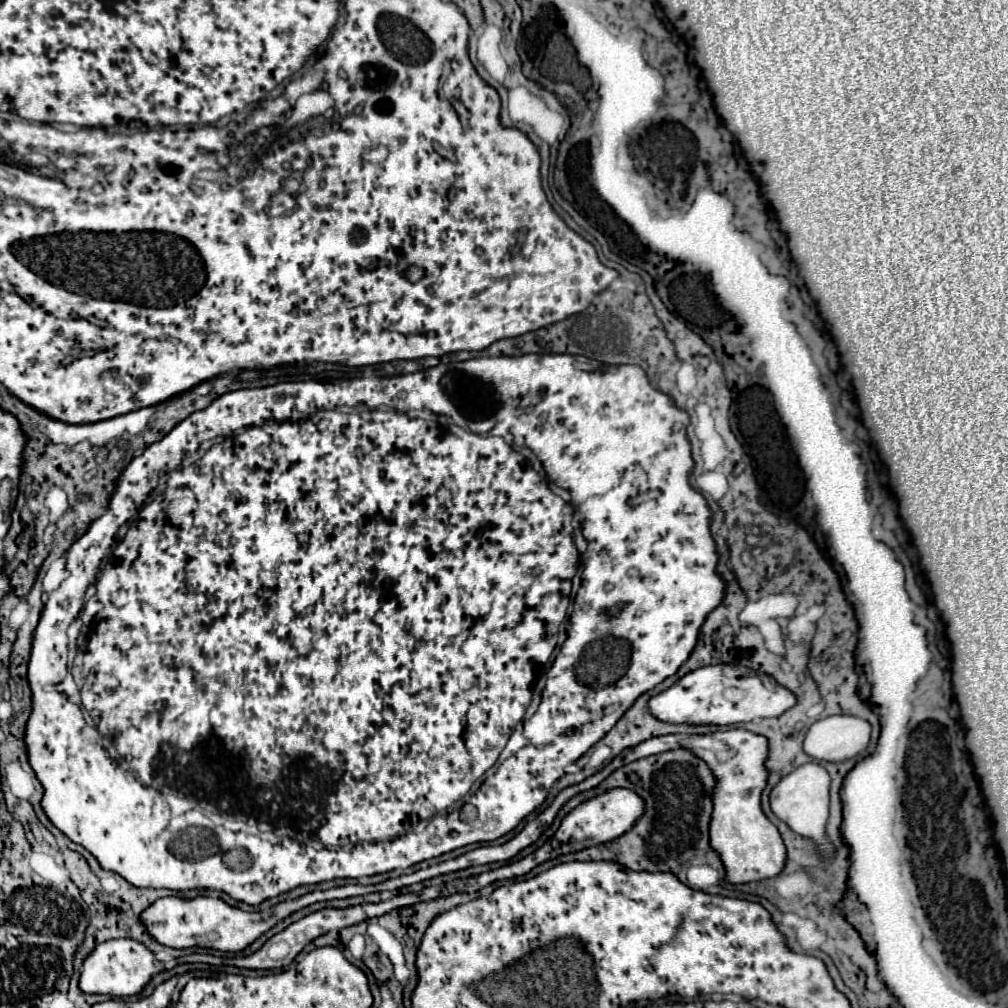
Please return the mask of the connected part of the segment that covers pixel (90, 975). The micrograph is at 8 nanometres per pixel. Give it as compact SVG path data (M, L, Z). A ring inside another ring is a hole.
M107 940L93 948L93 952L83 960L79 990L83 994L107 994L107 996L133 996L143 990L151 976L163 970L163 964L147 948L131 948L135 940Z

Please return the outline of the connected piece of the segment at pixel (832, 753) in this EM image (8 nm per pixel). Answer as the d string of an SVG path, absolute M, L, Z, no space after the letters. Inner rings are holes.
M833 715L811 725L803 749L815 760L843 762L857 756L869 744L871 726L855 716Z

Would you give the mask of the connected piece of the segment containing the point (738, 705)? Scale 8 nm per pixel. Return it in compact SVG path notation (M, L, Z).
M739 664L710 665L689 672L677 680L665 692L649 700L651 714L661 722L671 724L707 724L707 726L729 726L739 722L751 722L755 718L771 718L779 712L789 710L795 704L795 694L779 686L775 680Z

